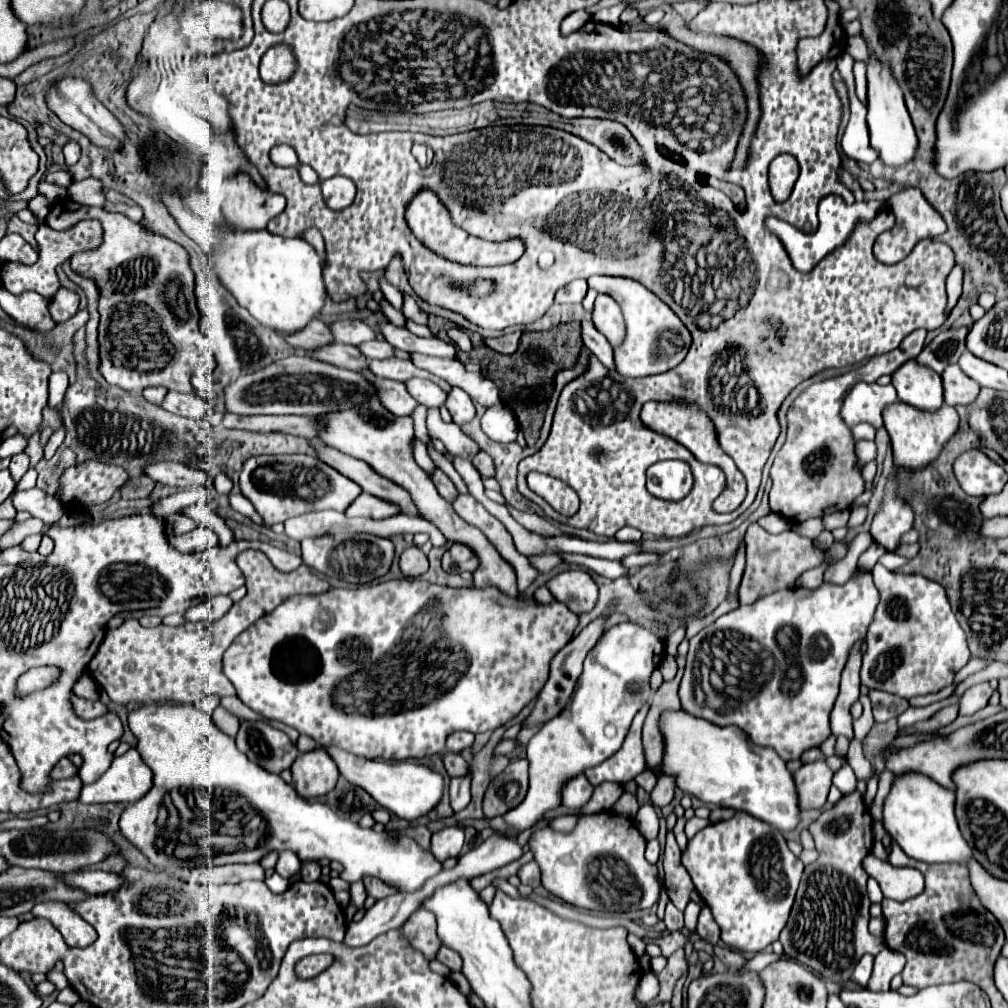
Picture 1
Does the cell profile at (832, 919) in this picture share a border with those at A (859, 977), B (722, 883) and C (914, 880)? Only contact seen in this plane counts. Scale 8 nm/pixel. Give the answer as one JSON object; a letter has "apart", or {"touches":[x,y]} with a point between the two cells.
{"A":{"touches":[857,963]},"B":{"touches":[793,903]},"C":{"touches":[863,867]}}

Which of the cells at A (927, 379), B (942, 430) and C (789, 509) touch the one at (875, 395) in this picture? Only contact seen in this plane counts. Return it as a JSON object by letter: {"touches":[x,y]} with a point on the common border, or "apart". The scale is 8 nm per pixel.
{"A":{"touches":[895,391]},"B":{"touches":[885,406]},"C":{"touches":[843,400]}}

